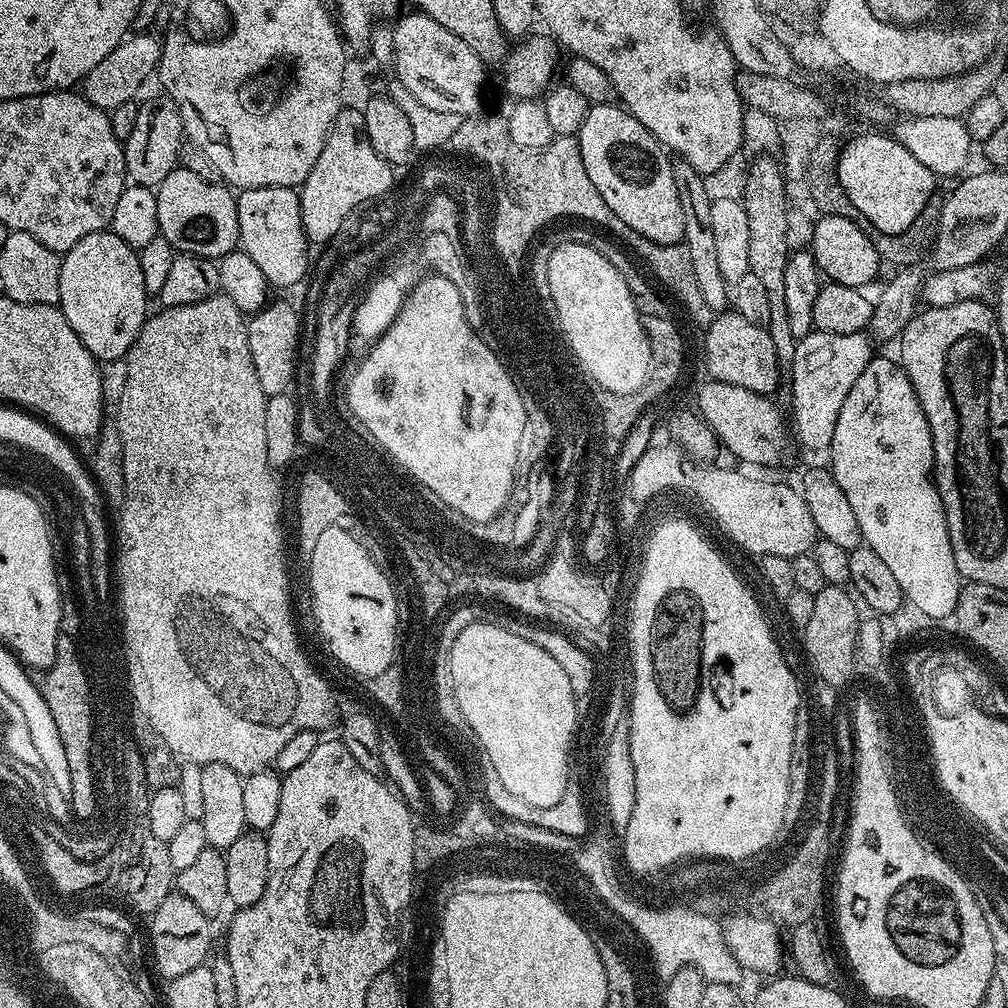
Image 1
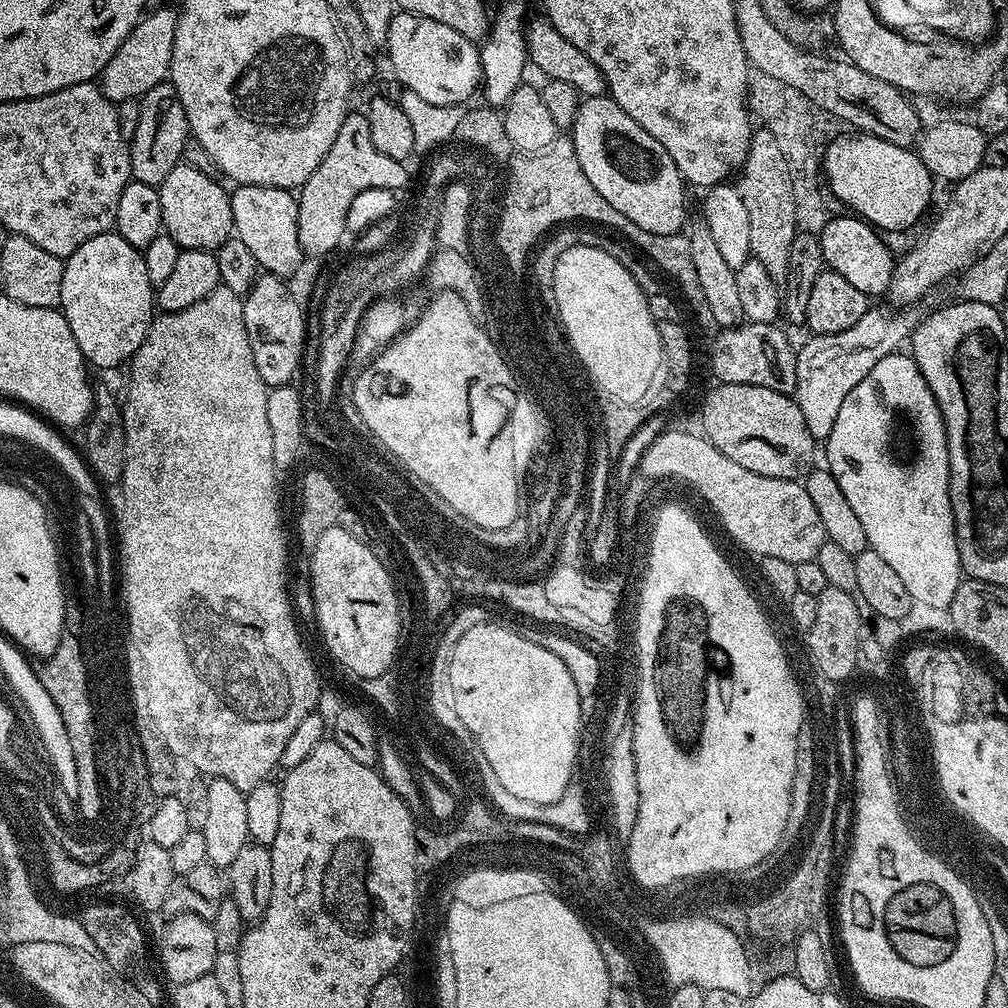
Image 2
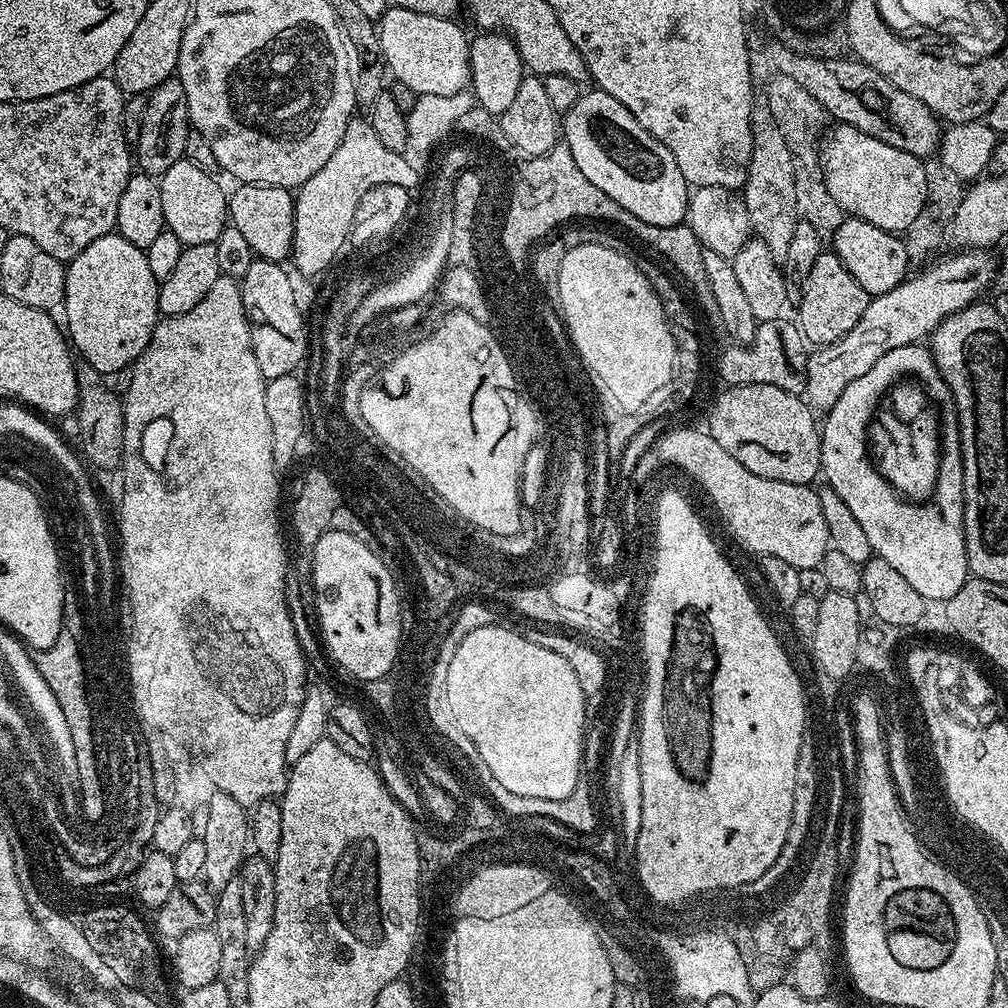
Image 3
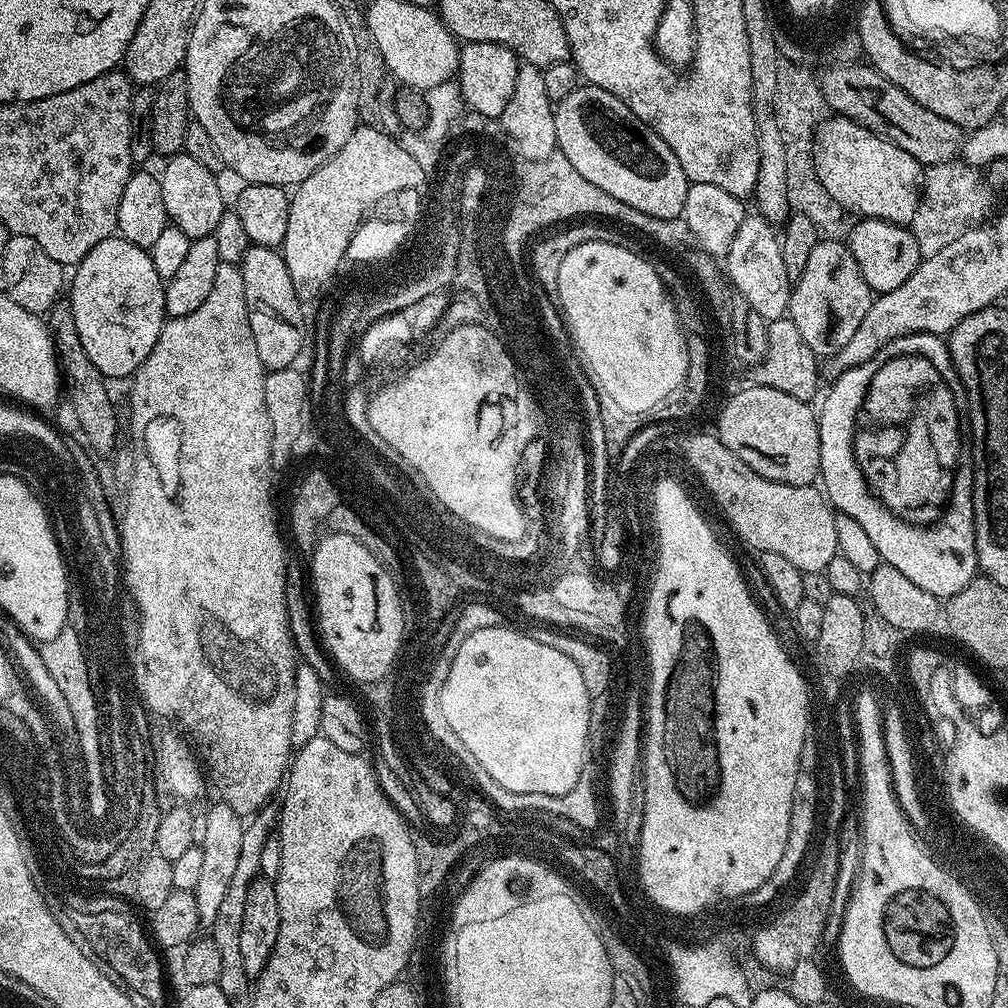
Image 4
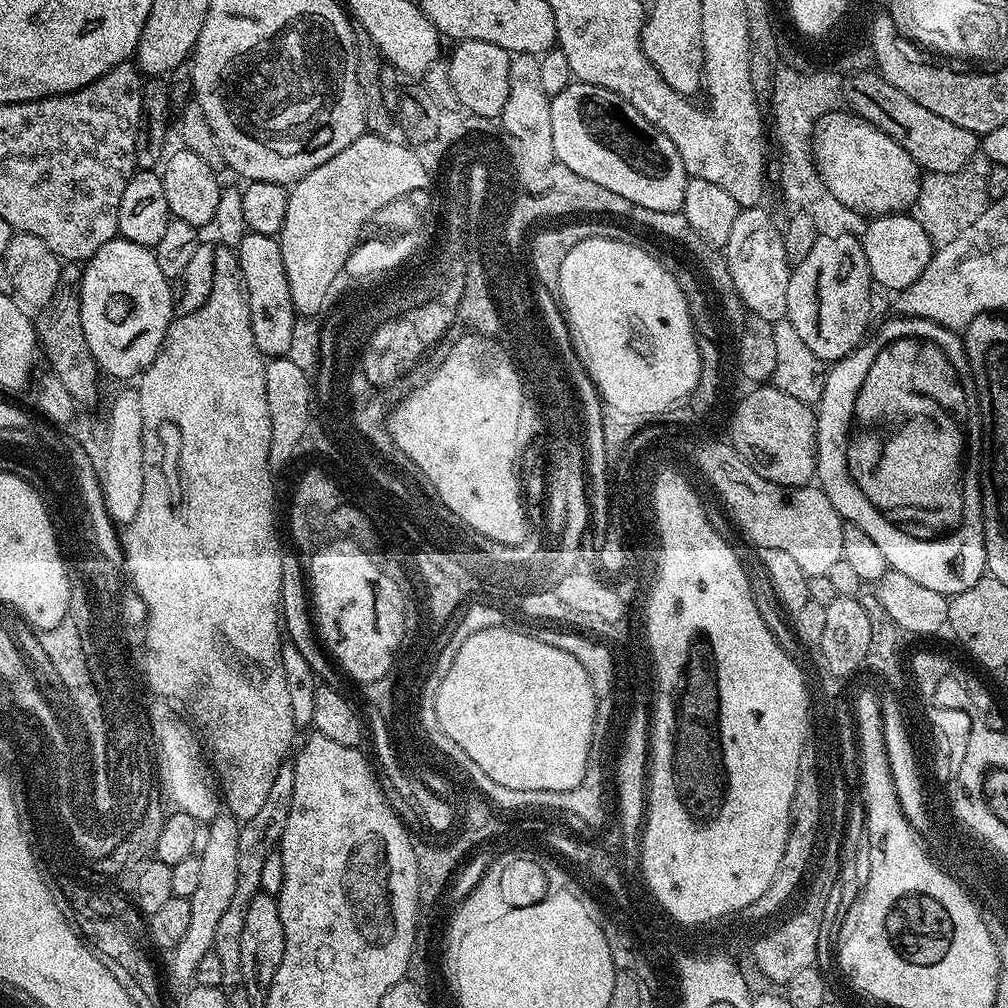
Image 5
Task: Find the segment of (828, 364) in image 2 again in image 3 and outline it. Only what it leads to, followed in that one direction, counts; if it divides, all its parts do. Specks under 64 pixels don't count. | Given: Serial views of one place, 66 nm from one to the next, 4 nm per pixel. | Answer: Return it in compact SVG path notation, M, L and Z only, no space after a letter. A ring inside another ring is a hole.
M960 250L955 254L957 256L948 256L945 260L938 261L937 264L929 263L923 269L925 272L921 276L909 275L898 286L894 286L894 290L881 296L871 297L866 310L855 323L854 330L850 330L842 338L838 338L838 342L817 347L809 355L804 375L804 392L807 403L817 413L827 414L834 406L834 402L838 402L842 390L846 390L846 386L850 386L850 382L854 382L854 378L862 378L862 374L866 374L866 370L870 370L870 366L874 366L874 362L878 362L878 358L882 358L882 354L890 354L890 350L898 350L898 346L914 344L931 337L937 326L946 318L950 318L950 314L958 314L958 310L977 303L983 297L980 295L987 290L991 280L993 283L994 277L997 275L997 257L988 250Z

